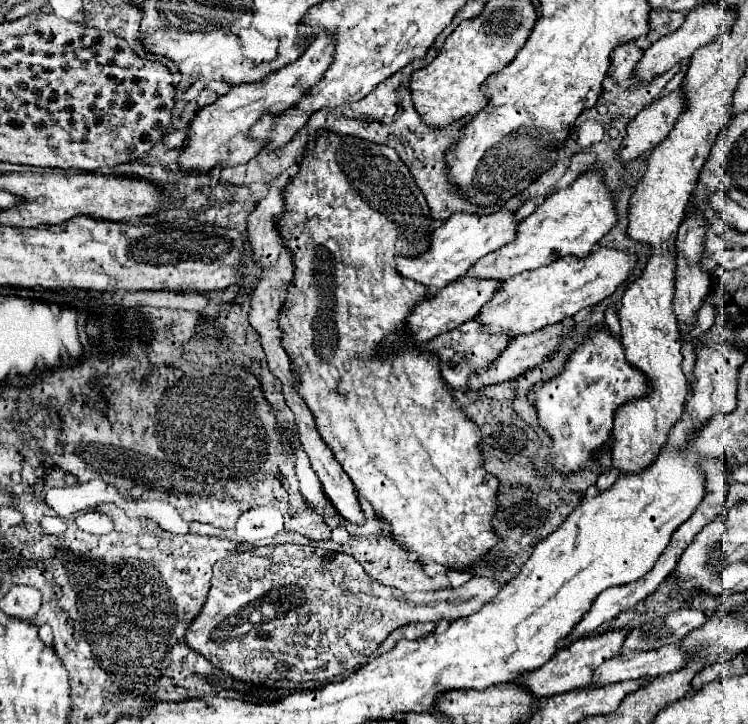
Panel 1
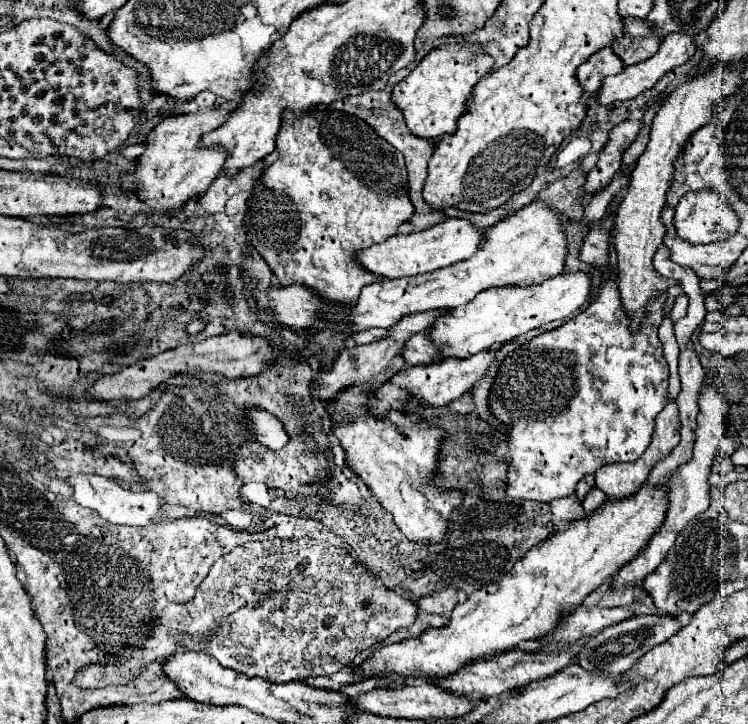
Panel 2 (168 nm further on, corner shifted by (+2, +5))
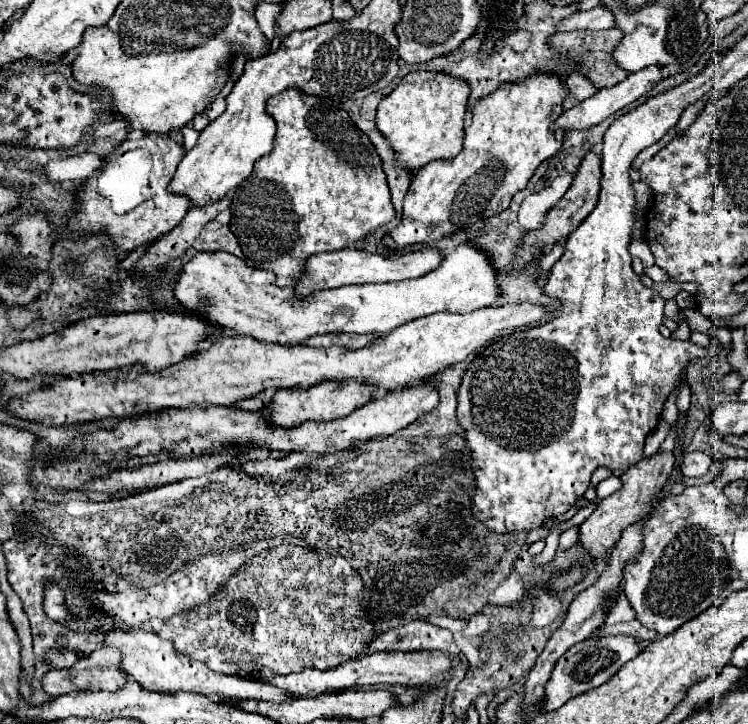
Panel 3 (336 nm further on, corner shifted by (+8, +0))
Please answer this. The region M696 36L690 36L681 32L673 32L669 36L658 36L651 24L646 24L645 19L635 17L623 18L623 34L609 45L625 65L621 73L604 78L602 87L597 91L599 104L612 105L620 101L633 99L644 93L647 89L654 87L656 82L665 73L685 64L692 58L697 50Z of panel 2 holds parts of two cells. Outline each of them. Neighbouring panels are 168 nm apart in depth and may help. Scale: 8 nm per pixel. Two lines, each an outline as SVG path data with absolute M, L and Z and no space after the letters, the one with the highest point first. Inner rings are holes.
M635 17L623 18L623 34L615 41L611 41L609 45L615 53L615 56L623 62L625 66L631 66L649 59L654 52L658 52L660 44L662 44L663 37L658 36L654 27L651 24L646 24L645 19Z
M673 32L669 36L663 38L658 52L654 52L649 59L645 59L638 64L625 66L621 73L610 75L604 78L602 87L597 91L599 104L612 105L618 104L620 101L633 99L634 97L644 93L647 89L654 87L656 82L663 77L665 73L685 64L692 58L697 50L696 36L690 36L681 32Z

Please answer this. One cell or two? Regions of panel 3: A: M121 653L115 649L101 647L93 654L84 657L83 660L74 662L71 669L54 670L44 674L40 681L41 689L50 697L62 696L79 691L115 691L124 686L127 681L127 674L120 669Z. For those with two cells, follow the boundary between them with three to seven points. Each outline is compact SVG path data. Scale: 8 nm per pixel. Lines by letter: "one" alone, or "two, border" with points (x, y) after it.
A: one

